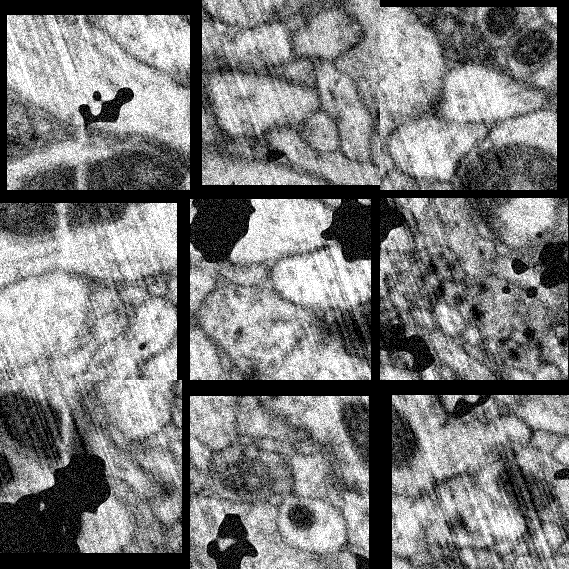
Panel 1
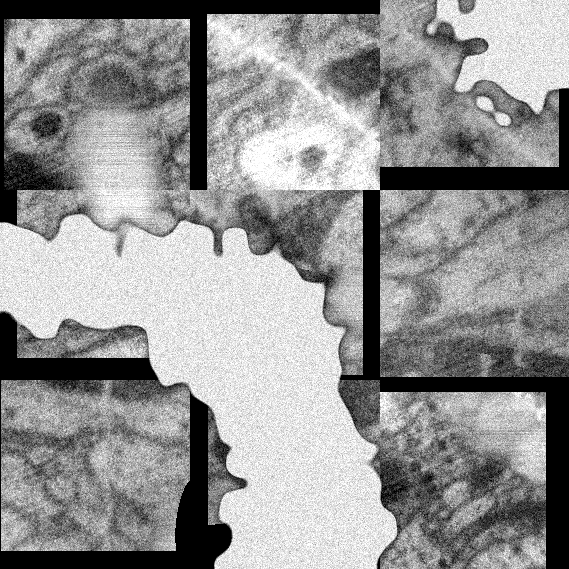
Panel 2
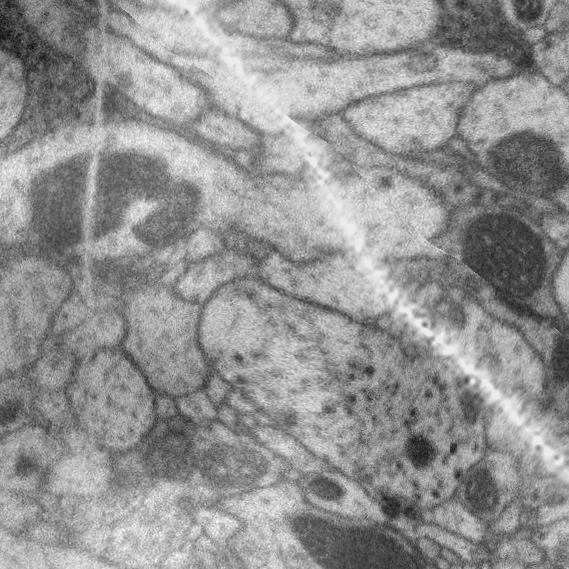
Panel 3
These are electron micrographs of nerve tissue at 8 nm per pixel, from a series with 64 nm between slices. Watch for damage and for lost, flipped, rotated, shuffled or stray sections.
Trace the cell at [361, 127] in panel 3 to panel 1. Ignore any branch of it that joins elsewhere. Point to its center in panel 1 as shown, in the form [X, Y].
[432, 148]

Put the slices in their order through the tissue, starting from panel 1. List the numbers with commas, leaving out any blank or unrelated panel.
1, 2, 3

